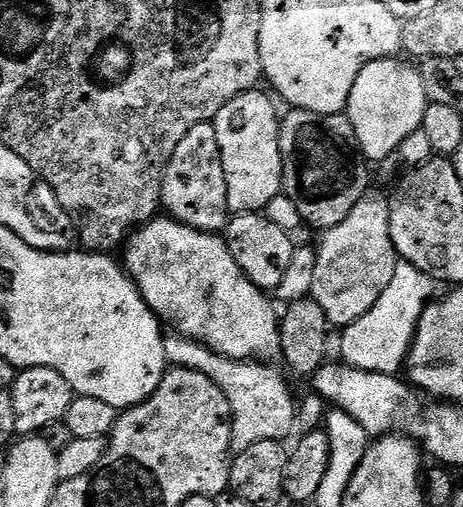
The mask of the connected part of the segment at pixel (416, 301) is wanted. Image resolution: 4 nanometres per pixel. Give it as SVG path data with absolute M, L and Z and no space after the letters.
M396 261L393 280L389 280L389 288L381 292L381 300L377 300L377 304L373 304L373 308L369 308L365 316L342 327L342 361L365 372L398 375L404 369L407 355L411 352L421 316L436 297L435 289L437 283L434 278L430 278L413 264Z

